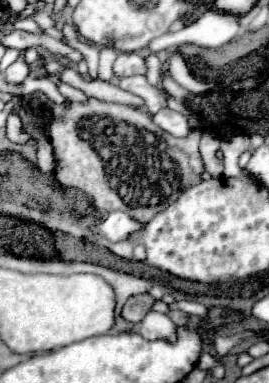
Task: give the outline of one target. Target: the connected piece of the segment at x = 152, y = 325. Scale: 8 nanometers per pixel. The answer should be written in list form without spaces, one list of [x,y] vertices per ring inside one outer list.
[[[147,312],[145,318],[135,326],[135,332],[139,332],[143,338],[147,340],[157,340],[157,338],[165,338],[165,340],[173,340],[173,332],[175,332],[175,324],[171,322],[171,318],[167,314],[159,314],[159,312]]]

